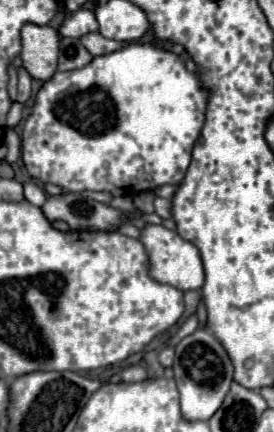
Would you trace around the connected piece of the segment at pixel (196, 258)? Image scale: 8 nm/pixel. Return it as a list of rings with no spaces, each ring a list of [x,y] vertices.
[[[148,224],[142,230],[140,242],[144,244],[148,258],[150,258],[150,276],[158,282],[164,284],[172,284],[174,288],[186,292],[186,290],[200,290],[204,286],[204,268],[202,268],[202,260],[200,260],[200,252],[194,244],[182,240],[178,236],[178,232],[168,230],[164,226],[154,226]]]

